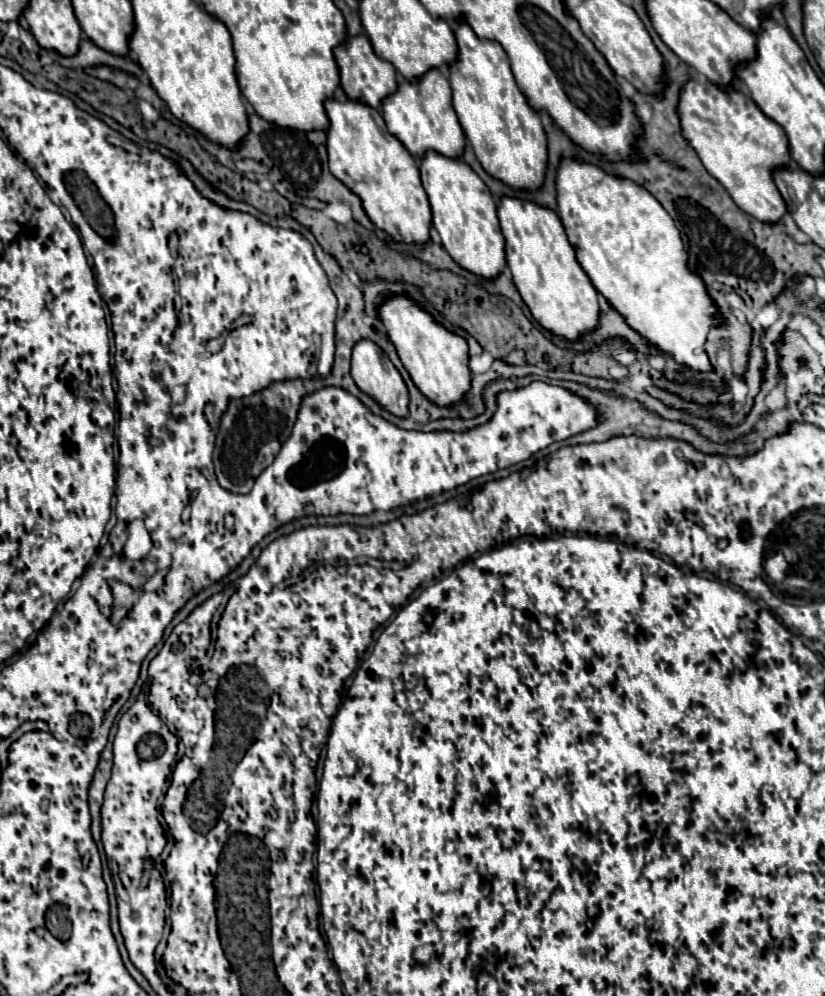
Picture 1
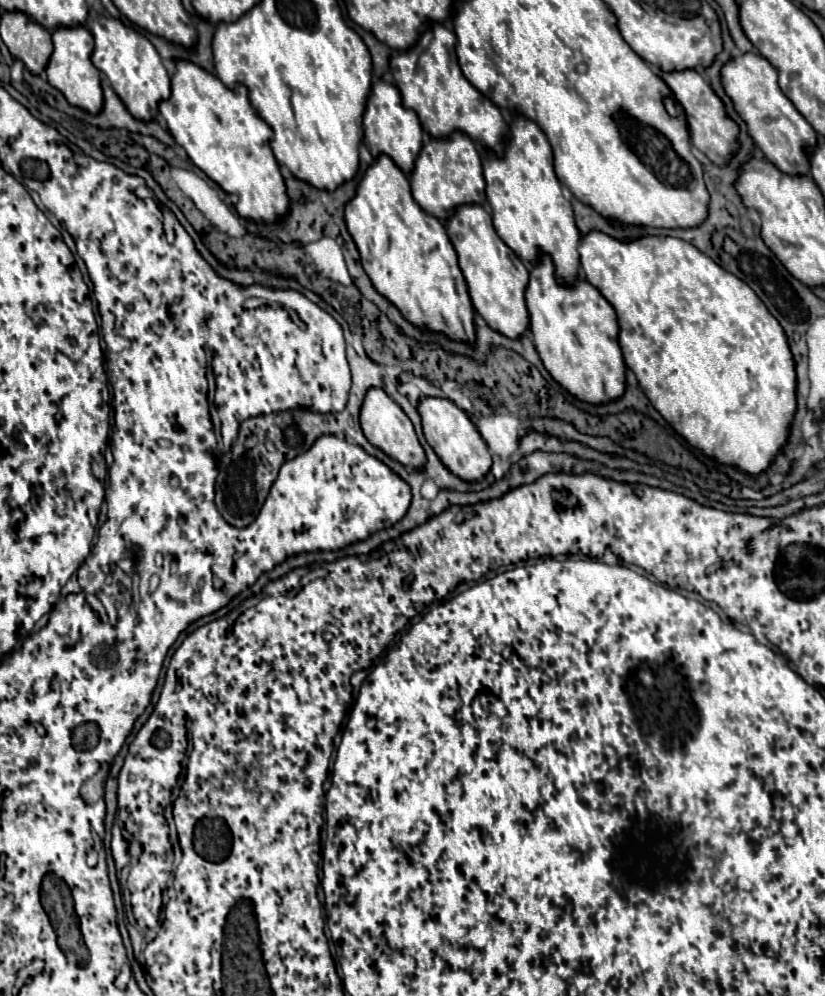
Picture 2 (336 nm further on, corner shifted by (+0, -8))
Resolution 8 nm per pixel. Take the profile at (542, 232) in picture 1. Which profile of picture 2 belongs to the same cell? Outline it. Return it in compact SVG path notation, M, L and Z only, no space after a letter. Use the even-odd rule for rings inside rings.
M542 257L540 263L530 273L530 285L526 289L526 305L530 313L530 329L534 335L534 347L546 367L546 371L552 375L552 379L562 385L570 395L574 395L580 401L592 403L592 405L604 405L610 401L616 401L626 391L626 365L622 359L620 343L618 343L618 317L614 307L602 299L600 291L592 287L588 281L580 279L572 289L558 285L554 277L554 265L550 257Z

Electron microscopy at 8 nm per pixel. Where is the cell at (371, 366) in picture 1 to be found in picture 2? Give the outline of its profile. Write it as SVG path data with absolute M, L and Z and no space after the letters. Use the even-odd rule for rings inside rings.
M374 387L366 393L366 399L364 399L364 405L362 405L362 411L360 411L360 425L362 425L364 437L374 447L382 449L388 457L402 463L404 467L424 469L426 455L424 455L424 449L418 441L418 437L416 437L412 421L406 417L406 413L400 409L400 405L394 403L394 399L390 399L382 389Z

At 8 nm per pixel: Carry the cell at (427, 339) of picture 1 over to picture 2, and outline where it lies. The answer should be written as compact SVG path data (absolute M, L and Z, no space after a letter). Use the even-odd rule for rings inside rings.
M424 397L418 405L418 413L422 417L422 429L428 445L434 449L438 459L444 463L444 467L458 475L462 481L476 483L480 481L492 467L492 457L490 449L484 443L482 435L474 427L474 423L468 419L468 415L456 407L448 399L438 399L438 397Z

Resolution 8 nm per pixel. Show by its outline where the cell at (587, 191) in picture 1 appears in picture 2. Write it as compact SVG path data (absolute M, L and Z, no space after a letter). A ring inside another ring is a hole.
M592 231L580 241L578 251L580 251L580 263L584 269L586 281L602 293L602 297L614 307L614 311L618 315L620 347L624 353L626 367L636 375L642 391L646 393L650 403L656 407L656 411L672 425L672 429L680 437L684 437L692 447L700 449L704 455L708 455L720 463L732 465L748 475L760 475L762 471L766 471L774 463L776 455L782 453L782 447L788 443L790 425L794 421L798 403L796 403L796 369L794 369L794 359L792 359L792 351L788 345L788 337L786 337L782 325L778 323L778 319L766 309L762 299L742 279L728 273L726 269L716 265L708 255L702 255L694 245L690 245L682 239L648 235L648 237L642 237L640 241L626 245L604 233Z

